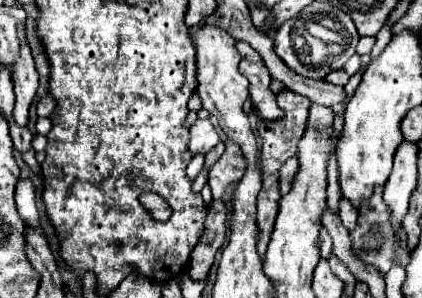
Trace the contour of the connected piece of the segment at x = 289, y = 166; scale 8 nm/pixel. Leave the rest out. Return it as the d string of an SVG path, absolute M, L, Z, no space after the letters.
M292 156L290 160L286 160L286 164L280 168L280 192L288 192L290 184L294 182L294 176L298 172L298 158Z

